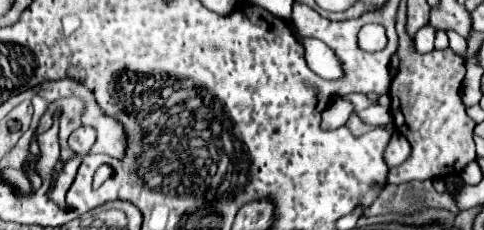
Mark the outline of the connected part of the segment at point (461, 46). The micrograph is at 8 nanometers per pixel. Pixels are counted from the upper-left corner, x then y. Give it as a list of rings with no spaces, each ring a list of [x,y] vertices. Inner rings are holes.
[[[448,30],[448,38],[450,38],[450,50],[454,50],[456,56],[464,58],[464,56],[466,56],[466,48],[468,48],[466,40],[464,40],[460,34],[452,32],[452,30]]]

